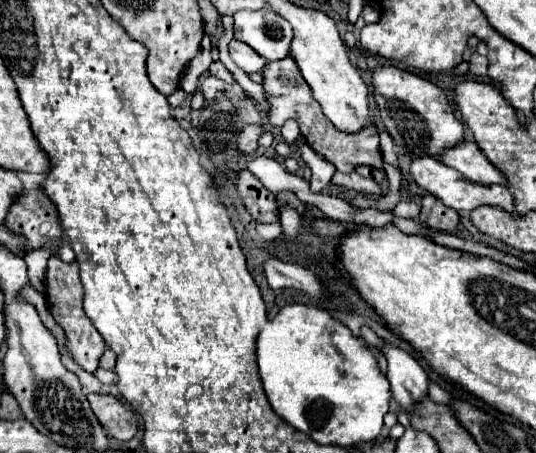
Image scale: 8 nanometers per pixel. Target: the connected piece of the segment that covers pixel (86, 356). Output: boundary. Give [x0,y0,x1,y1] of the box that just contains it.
[45,256,105,374]

